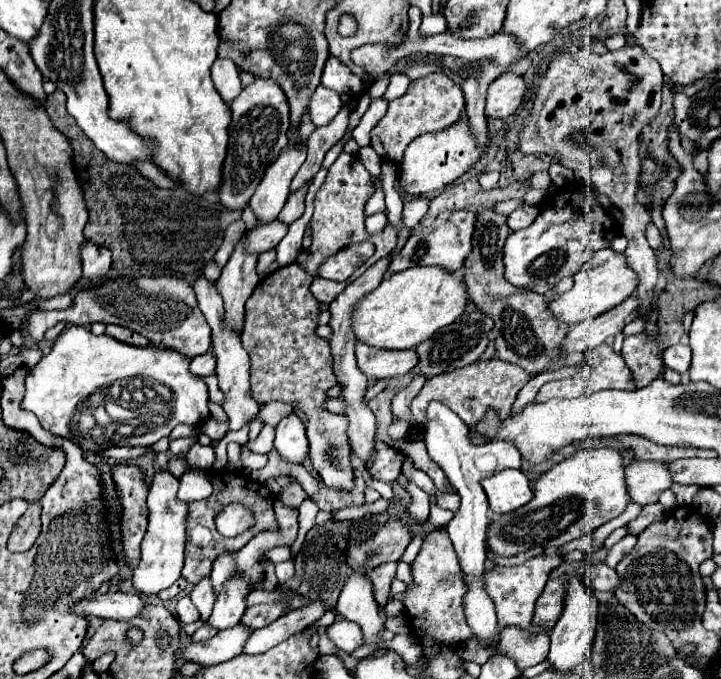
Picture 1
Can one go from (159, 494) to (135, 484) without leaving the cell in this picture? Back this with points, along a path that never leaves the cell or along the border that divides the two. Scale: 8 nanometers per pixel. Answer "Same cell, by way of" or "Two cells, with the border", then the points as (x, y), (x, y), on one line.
Two cells, with the border (134, 570), (138, 566), (141, 544), (148, 528), (149, 509), (147, 498), (149, 484)

